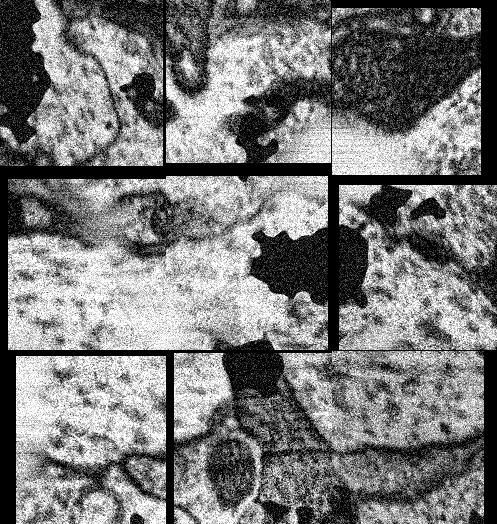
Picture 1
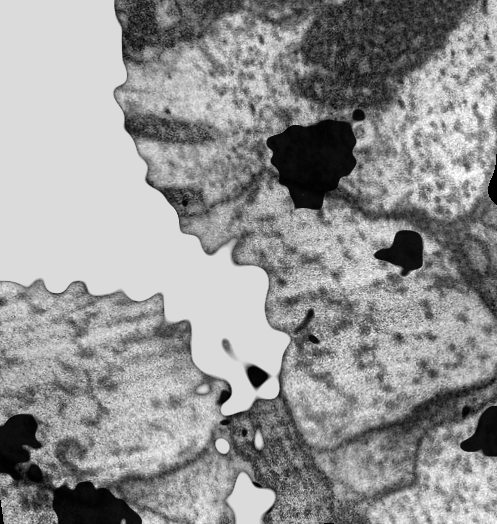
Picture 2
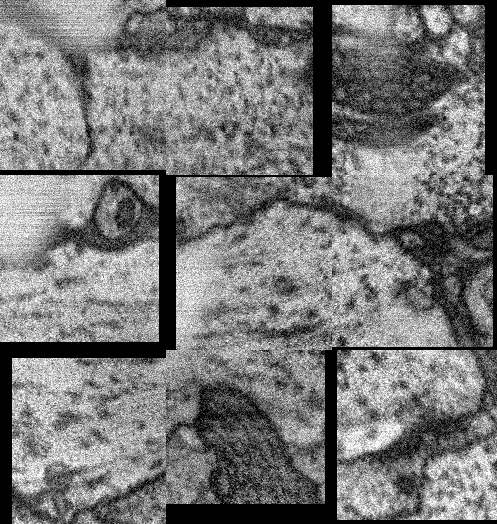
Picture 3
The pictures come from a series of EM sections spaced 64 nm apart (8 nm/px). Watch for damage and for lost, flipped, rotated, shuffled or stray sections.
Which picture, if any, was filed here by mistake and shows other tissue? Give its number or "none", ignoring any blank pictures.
none

